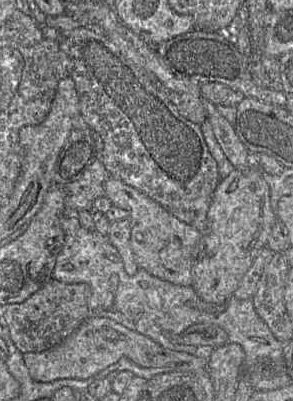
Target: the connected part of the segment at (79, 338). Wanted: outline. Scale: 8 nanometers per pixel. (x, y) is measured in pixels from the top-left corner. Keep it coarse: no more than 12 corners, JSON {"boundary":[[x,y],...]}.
{"boundary":[[106,317],[23,354],[38,382],[85,380],[122,357],[147,368],[207,369]]}

